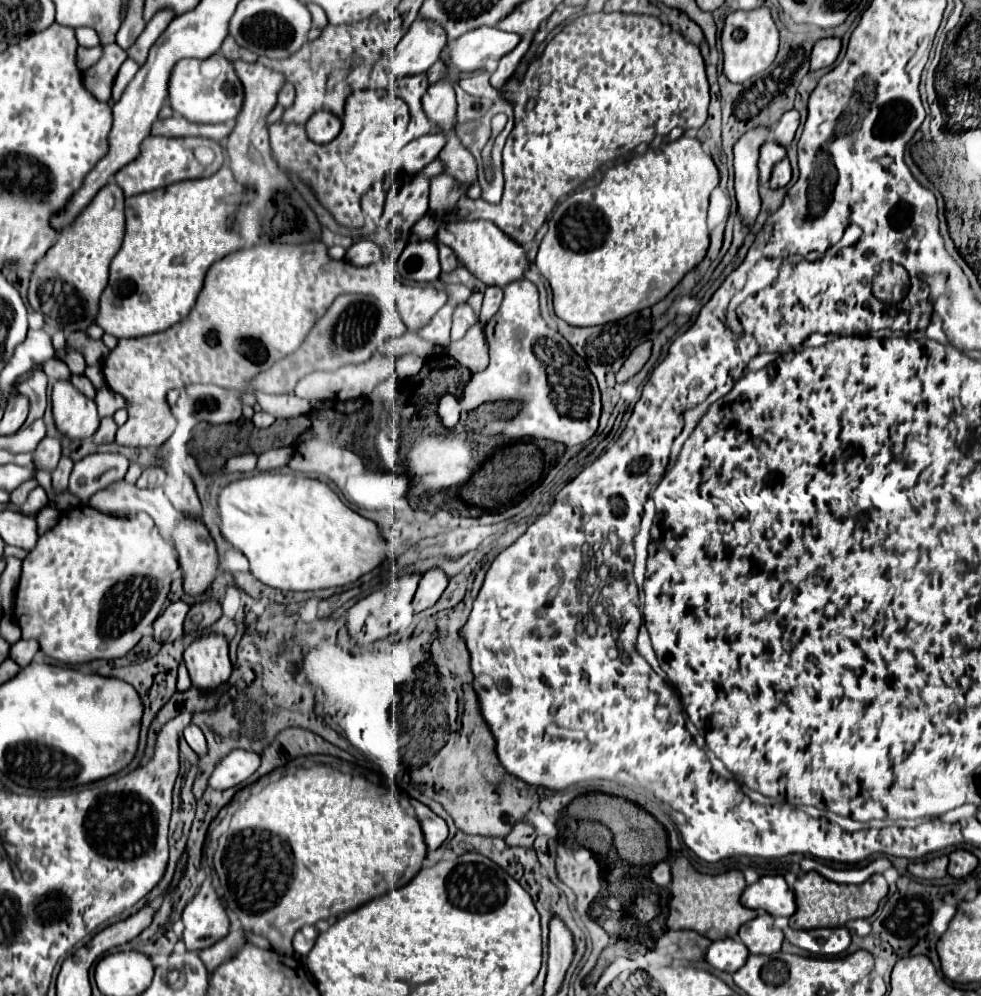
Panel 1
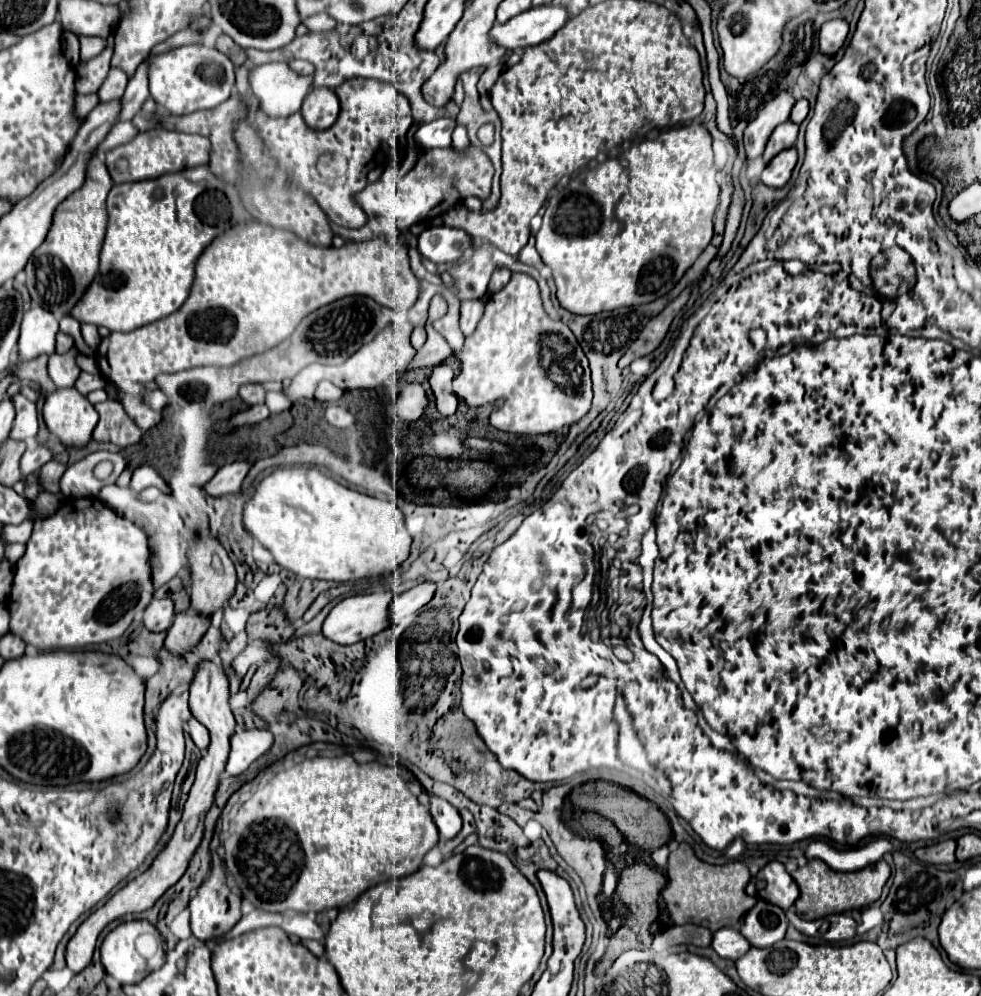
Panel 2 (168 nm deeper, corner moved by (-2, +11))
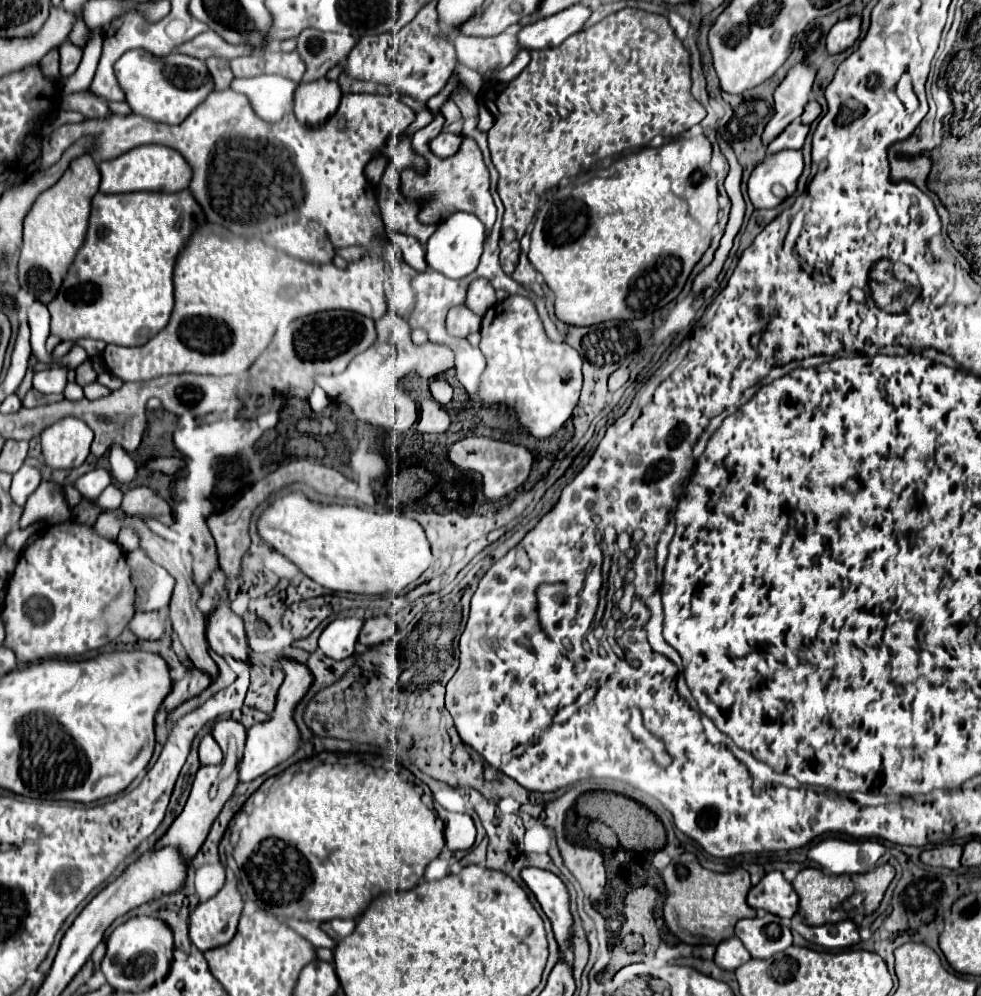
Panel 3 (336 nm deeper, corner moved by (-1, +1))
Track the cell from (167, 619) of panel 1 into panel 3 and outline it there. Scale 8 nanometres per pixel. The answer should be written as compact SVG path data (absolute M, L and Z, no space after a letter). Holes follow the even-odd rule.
M136 613L132 621L128 623L128 629L138 639L160 639L162 635L162 623L158 619L158 613Z

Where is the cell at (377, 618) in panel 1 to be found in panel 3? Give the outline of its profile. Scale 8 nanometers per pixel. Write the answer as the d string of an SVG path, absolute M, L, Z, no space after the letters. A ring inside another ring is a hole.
M356 617L332 621L320 635L320 649L324 651L324 655L336 661L352 657L356 651L362 623L364 621Z

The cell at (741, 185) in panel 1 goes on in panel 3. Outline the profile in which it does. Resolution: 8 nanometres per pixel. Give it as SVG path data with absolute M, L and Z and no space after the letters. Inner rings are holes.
M796 63L786 73L782 83L774 91L776 113L774 113L774 117L770 119L770 123L766 125L766 129L762 133L764 143L770 143L774 137L778 137L786 129L788 123L796 121L802 115L804 105L810 99L810 89L812 89L816 71L818 71L816 65Z

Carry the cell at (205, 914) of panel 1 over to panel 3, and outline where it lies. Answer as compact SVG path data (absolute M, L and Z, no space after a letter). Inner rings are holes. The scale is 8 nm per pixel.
M228 869L224 887L200 903L190 915L190 939L200 951L208 951L224 945L236 933L238 919L242 913L244 901L238 891L238 879Z

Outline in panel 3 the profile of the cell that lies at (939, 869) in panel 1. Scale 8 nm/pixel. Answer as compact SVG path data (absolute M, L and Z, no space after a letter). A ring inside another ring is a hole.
M942 845L942 847L934 847L934 849L924 849L920 855L920 861L924 865L958 869L960 857L962 857L962 845Z

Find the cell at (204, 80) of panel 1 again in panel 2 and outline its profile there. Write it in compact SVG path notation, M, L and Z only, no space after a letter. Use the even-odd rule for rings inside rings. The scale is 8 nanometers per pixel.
M183 45L149 61L149 91L161 109L169 115L189 115L201 109L213 109L231 97L235 85L233 63L227 55L209 45Z

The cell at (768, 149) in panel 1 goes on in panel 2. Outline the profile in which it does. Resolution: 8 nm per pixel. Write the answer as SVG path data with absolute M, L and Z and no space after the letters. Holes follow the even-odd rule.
M785 121L783 125L777 125L769 137L769 143L765 147L765 153L763 153L763 161L769 163L771 157L775 157L777 153L793 147L795 139L797 139L797 133L799 133L799 125L795 123L789 123Z

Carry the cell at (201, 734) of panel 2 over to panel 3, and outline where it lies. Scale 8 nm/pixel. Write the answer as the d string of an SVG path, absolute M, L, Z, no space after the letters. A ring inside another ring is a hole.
M204 735L204 739L200 741L200 747L198 747L198 753L200 753L202 765L218 765L222 761L222 751L210 735Z

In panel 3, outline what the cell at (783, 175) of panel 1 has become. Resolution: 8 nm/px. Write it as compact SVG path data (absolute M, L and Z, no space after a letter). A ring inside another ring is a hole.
M778 151L778 155L768 155L764 161L760 161L748 179L748 197L754 209L774 209L788 195L792 195L796 191L796 183L798 177L802 175L802 169L804 169L802 151Z

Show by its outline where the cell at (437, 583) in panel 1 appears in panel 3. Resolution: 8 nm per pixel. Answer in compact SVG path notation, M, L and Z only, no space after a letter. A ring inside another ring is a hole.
M386 615L372 617L372 619L364 621L358 643L362 647L372 647L372 645L378 645L378 643L384 643L384 641L392 639L394 631L396 631L396 625L390 617L386 617Z

